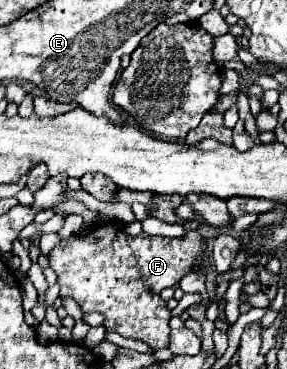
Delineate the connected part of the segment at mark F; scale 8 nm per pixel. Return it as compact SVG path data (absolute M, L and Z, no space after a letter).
M109 220L95 224L85 236L59 240L49 252L49 266L57 274L61 296L77 300L83 312L103 314L103 326L125 338L143 340L151 350L169 346L169 308L159 296L163 288L175 286L195 264L199 264L203 242L197 230L189 230L183 240L149 236L127 236L125 224Z

